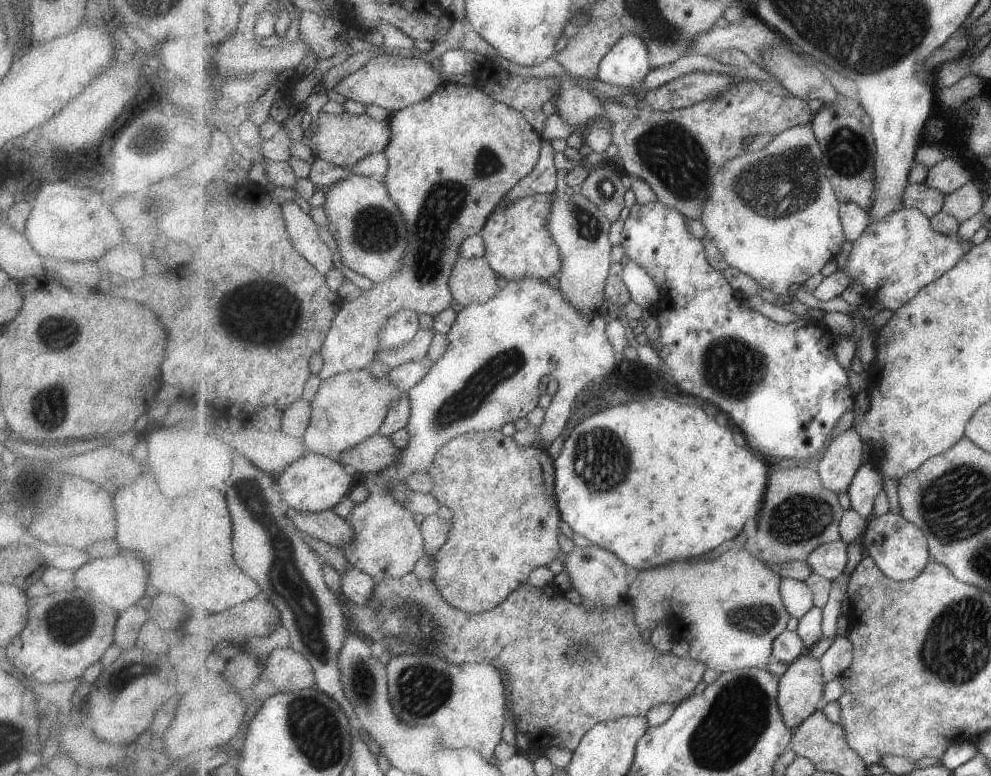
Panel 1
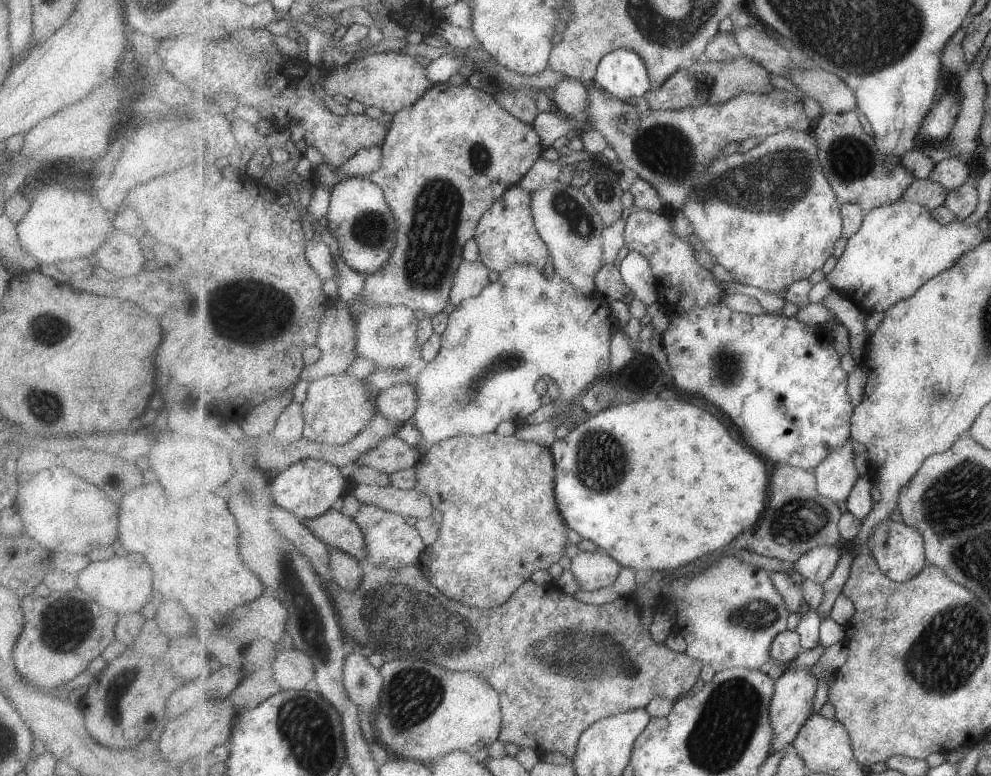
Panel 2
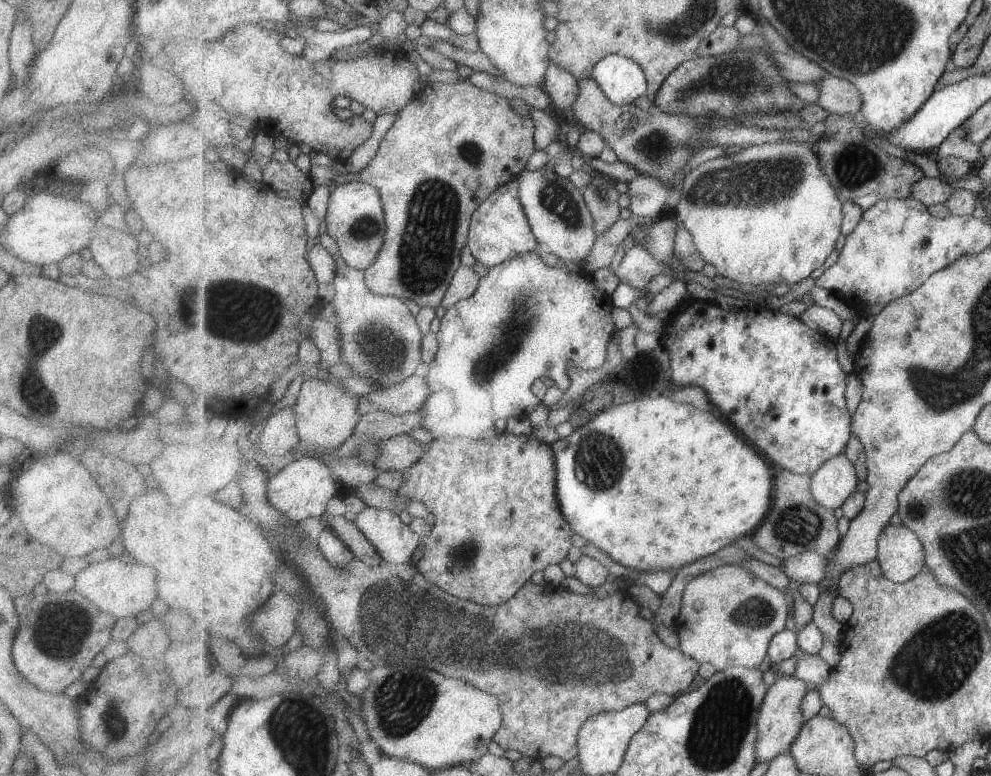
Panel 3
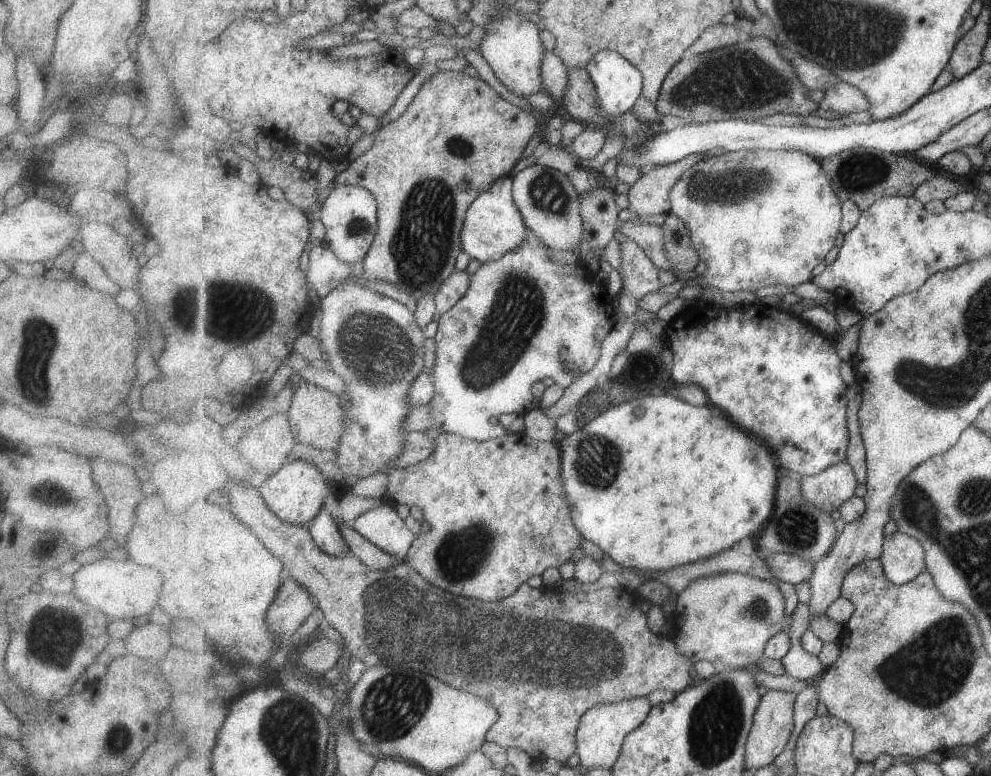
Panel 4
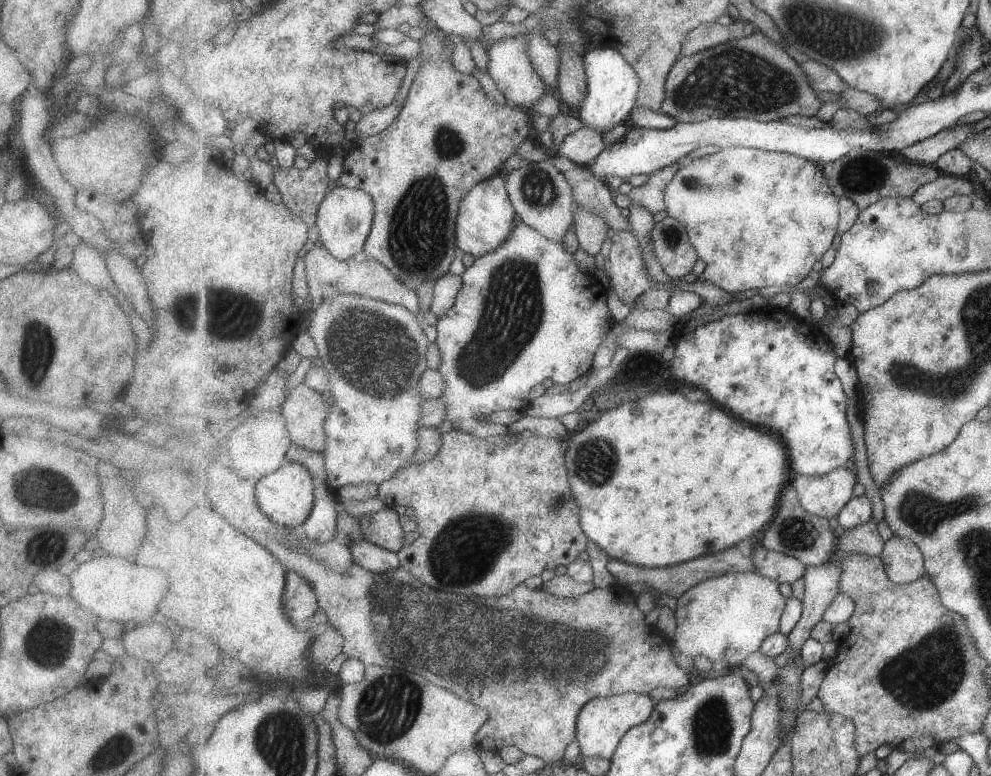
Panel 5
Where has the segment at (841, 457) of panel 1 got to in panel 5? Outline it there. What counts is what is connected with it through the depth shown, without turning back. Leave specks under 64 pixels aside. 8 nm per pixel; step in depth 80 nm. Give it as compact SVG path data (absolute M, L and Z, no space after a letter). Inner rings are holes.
M839 468L839 470L833 470L833 472L819 477L796 475L793 481L793 486L799 494L801 505L808 512L825 518L825 520L830 520L834 516L838 518L841 510L853 499L855 484L857 484L857 476L849 468Z

